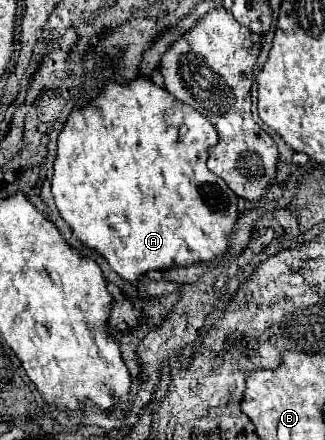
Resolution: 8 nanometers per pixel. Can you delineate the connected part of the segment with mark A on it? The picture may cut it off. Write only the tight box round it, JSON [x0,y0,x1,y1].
[53,75,239,283]

